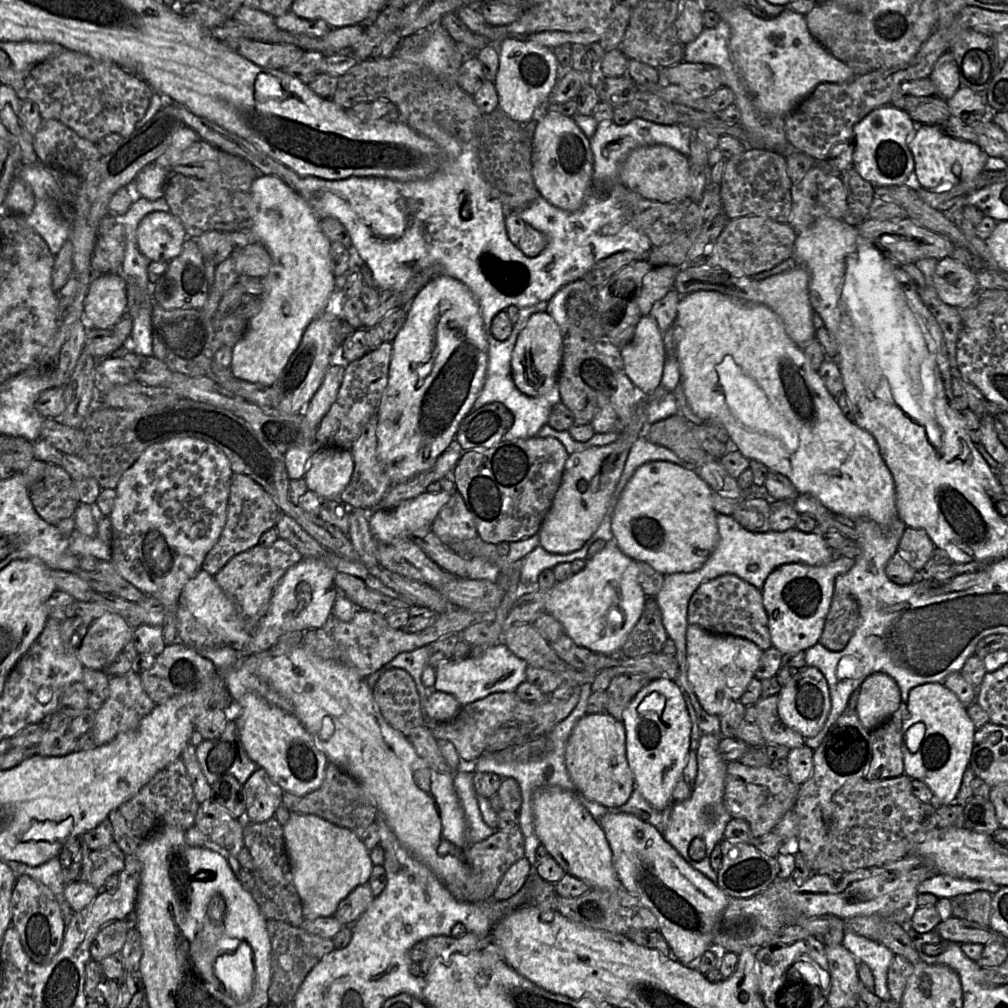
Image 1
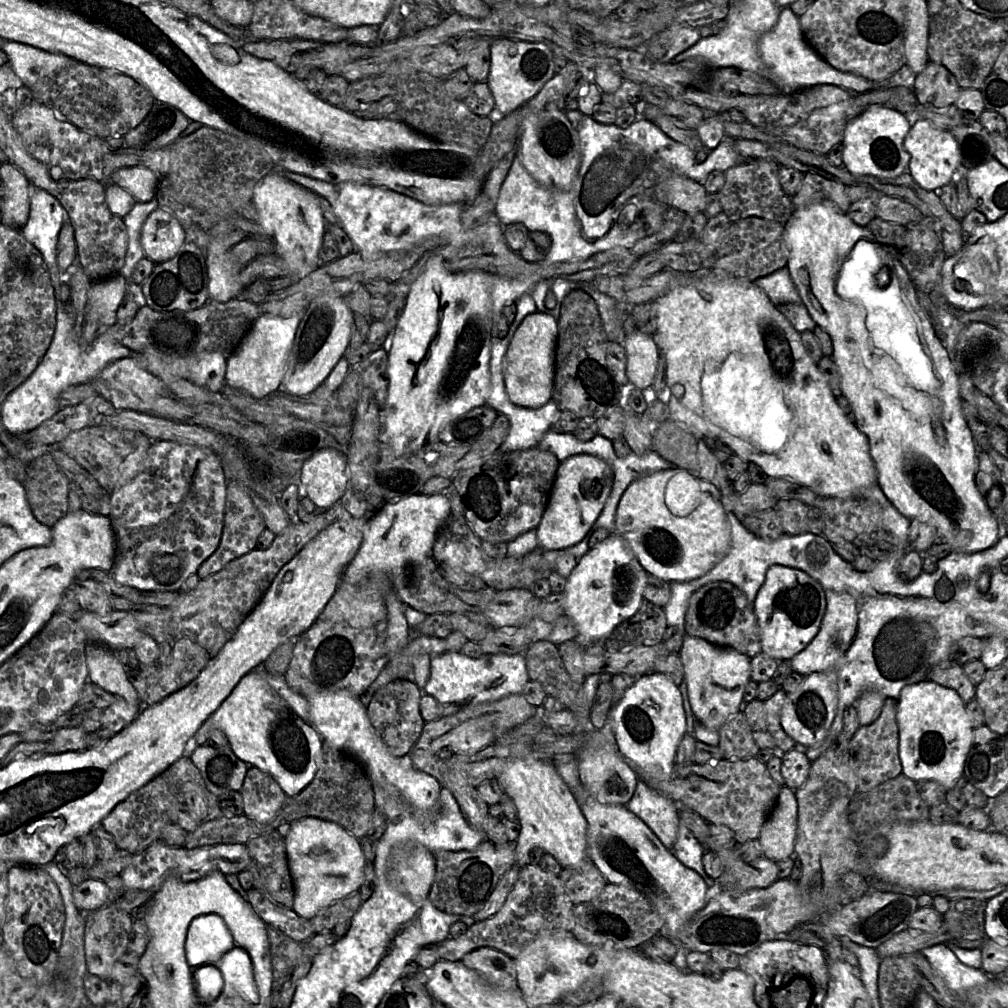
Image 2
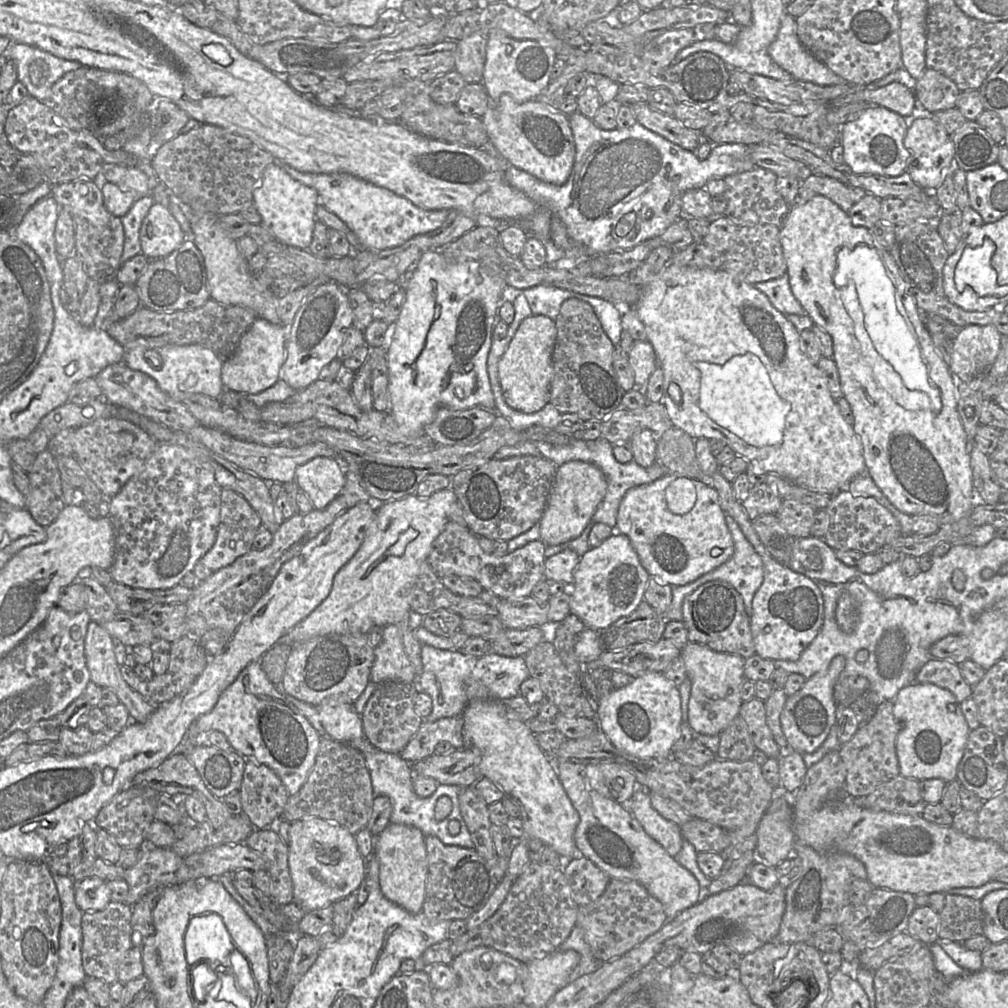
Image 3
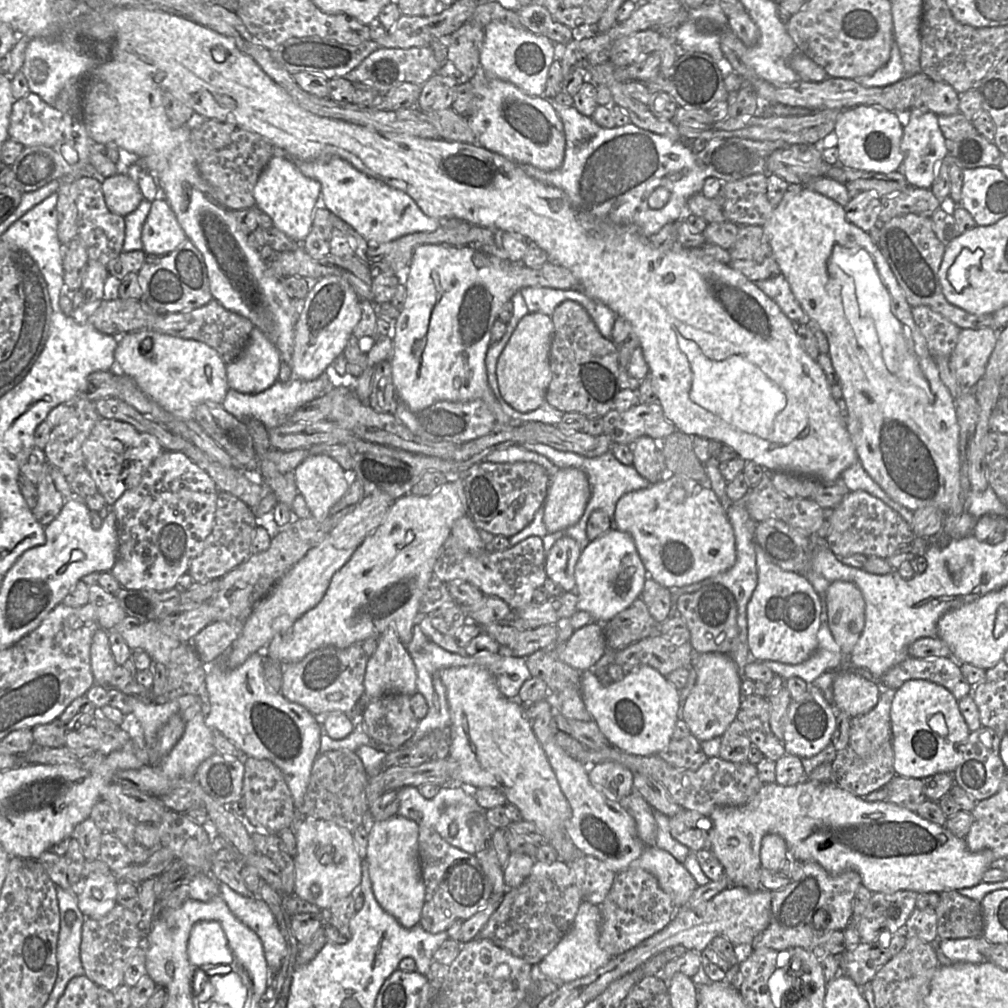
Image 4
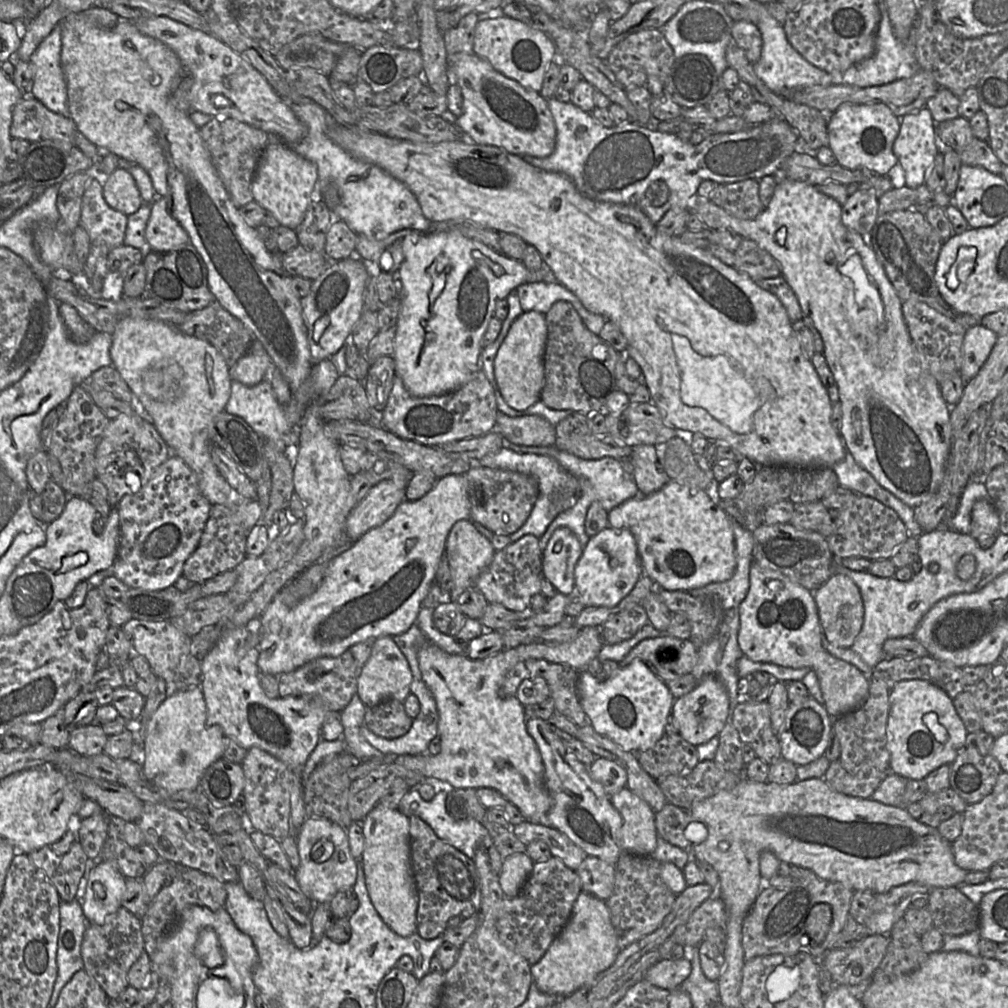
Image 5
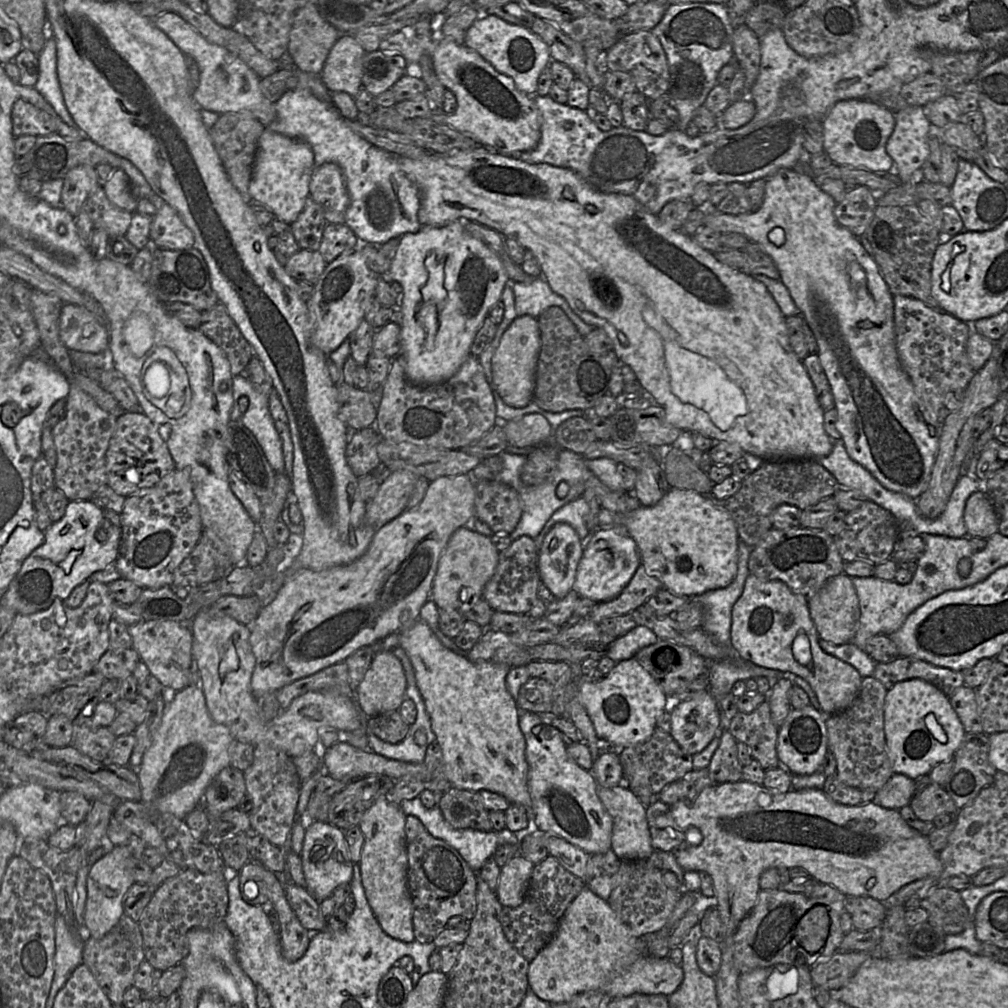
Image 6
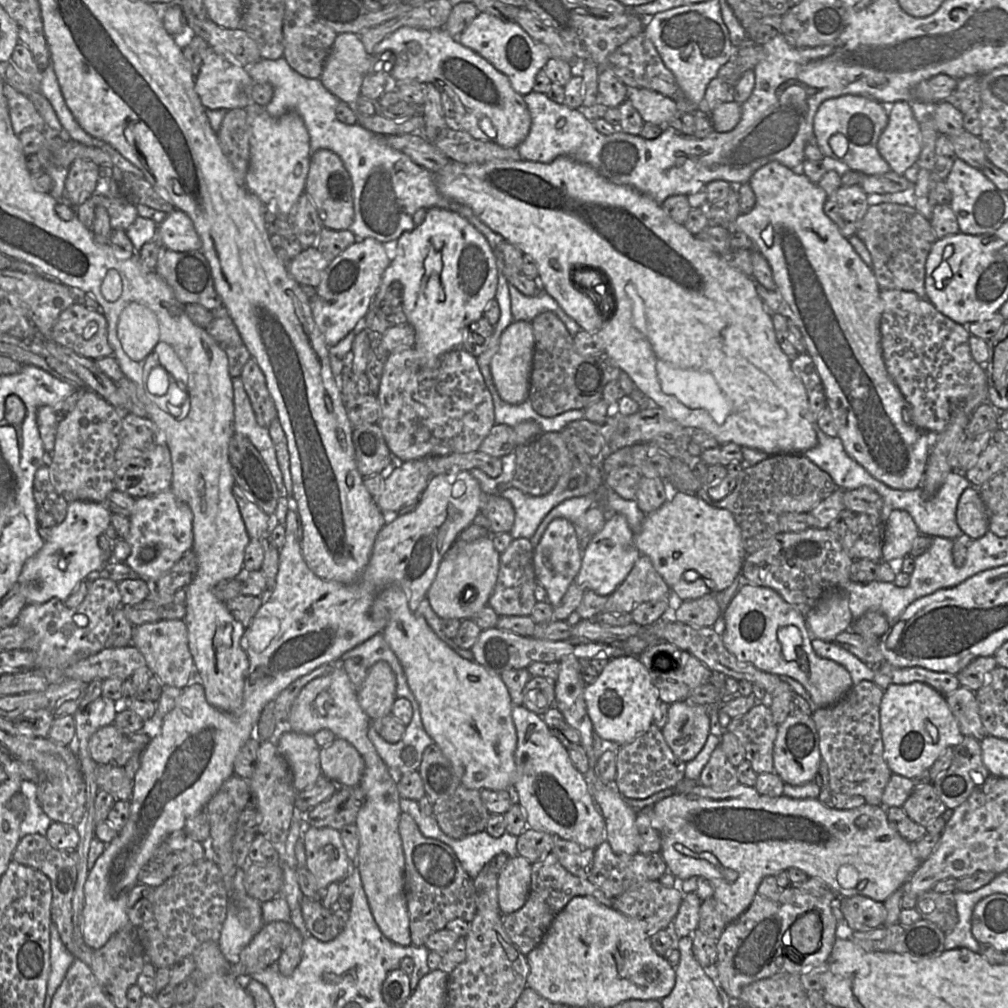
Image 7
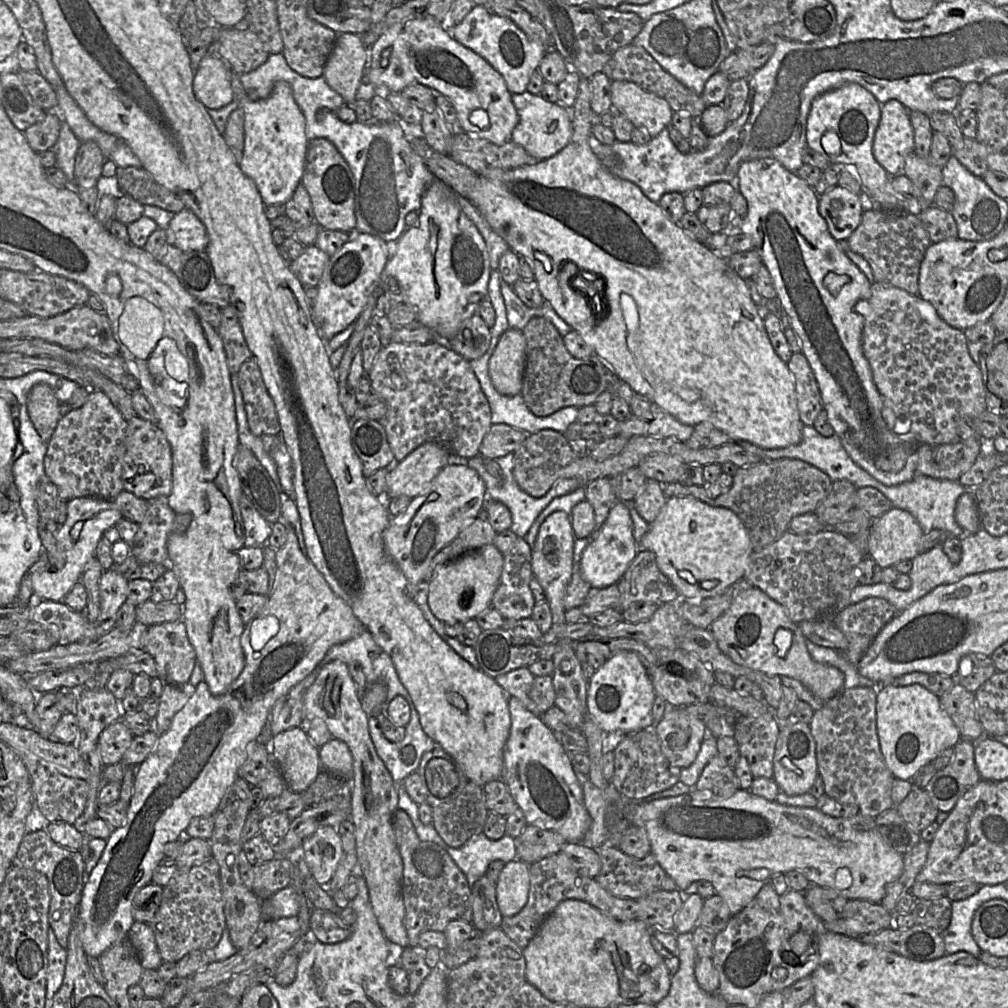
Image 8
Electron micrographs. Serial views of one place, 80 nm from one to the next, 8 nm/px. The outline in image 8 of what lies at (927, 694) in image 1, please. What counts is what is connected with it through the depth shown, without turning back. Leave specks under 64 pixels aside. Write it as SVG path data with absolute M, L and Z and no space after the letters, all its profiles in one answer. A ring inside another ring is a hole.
M923 684L883 685L878 690L878 711L883 753L895 778L912 779L921 767L963 738L956 718L942 705L942 697Z

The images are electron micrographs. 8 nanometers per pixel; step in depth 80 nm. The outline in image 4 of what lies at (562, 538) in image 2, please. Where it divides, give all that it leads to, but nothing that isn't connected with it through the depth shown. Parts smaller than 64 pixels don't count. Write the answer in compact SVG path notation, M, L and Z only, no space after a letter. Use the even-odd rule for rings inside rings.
M559 468L552 477L544 502L544 523L548 533L575 525L591 496L587 475L578 468Z

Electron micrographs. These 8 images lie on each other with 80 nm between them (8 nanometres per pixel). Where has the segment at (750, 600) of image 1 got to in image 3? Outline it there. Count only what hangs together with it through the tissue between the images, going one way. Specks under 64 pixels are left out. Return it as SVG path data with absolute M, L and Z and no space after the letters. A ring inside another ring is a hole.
M711 581L688 595L683 602L683 622L688 630L689 642L704 645L716 652L735 654L744 659L756 655L741 594L726 581Z

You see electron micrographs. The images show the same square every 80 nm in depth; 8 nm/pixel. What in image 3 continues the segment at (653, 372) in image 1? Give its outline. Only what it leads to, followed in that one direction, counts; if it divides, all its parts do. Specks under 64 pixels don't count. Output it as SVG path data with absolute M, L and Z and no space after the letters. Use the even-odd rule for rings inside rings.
M647 340L634 341L627 355L636 388L643 389L658 363L654 348Z

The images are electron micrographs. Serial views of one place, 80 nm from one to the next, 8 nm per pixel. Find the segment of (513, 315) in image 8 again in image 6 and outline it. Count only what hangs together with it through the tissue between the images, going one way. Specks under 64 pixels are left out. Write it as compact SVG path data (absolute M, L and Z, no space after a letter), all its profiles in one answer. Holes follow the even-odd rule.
M542 275L529 281L512 283L512 290L517 317L530 315L537 318L551 306L558 306L574 323L582 336L585 337L595 329L573 312L567 301L551 289Z

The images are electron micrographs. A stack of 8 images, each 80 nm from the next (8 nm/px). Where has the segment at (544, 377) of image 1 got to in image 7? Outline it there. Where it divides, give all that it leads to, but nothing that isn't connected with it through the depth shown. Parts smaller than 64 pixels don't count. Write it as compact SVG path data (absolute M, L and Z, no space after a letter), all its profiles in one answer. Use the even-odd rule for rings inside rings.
M513 321L502 333L499 349L493 355L490 371L500 398L512 405L528 400L535 340L528 321Z

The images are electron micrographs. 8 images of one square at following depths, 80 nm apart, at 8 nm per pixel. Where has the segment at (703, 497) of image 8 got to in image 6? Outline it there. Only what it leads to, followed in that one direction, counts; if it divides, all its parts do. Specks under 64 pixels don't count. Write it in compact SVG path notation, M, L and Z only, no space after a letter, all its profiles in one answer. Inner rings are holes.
M783 458L765 460L741 481L740 489L731 497L720 500L709 493L704 495L731 515L737 525L739 540L754 548L772 528L770 515L777 506L789 504L804 510L833 496L839 488L836 478L816 459Z

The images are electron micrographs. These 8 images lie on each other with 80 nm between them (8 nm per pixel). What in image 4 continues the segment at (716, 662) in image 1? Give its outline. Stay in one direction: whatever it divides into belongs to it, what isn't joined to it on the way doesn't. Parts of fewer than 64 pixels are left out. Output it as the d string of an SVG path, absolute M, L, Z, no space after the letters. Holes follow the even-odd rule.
M694 654L692 666L696 669L696 683L689 693L682 710L682 720L699 742L721 737L731 722L736 719L741 703L741 682L736 663L729 654Z

